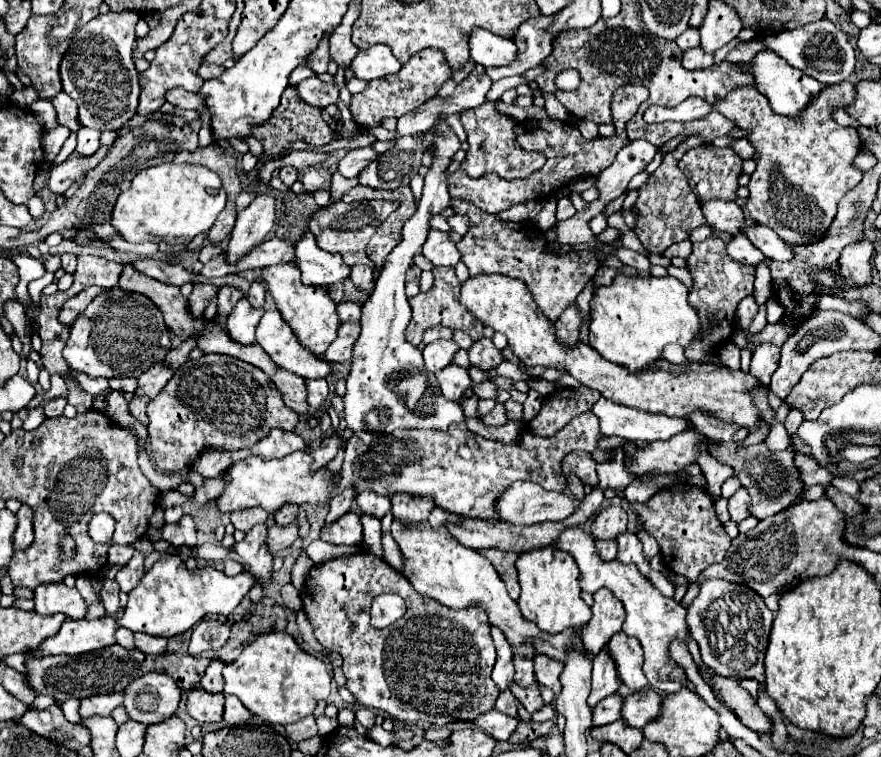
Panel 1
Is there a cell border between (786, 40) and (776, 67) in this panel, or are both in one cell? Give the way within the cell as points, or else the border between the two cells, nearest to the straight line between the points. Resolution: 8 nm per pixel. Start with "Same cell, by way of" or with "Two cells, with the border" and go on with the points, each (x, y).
Two cells, with the border (751, 63), (752, 58), (758, 52), (768, 49), (784, 58), (790, 66), (801, 70), (805, 75), (811, 76), (825, 85)

